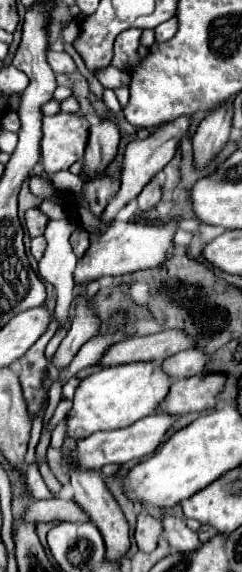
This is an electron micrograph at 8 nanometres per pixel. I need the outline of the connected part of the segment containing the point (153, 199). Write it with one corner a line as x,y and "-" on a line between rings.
152,176
152,180
144,186
144,190
138,194
138,204
140,204
140,210
150,210
154,208
158,202
160,202
160,196
162,196
162,190
160,190
160,184
158,184
158,178

